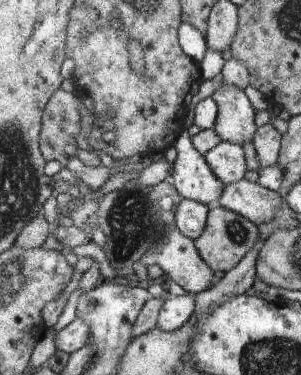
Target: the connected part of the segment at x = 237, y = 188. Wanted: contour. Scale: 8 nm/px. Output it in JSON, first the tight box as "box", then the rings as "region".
{"box":[217,180,283,225],"region":[[[238,180],[226,185],[217,205],[237,212],[258,225],[271,222],[279,214],[281,204],[283,198],[278,191],[249,180]]]}

